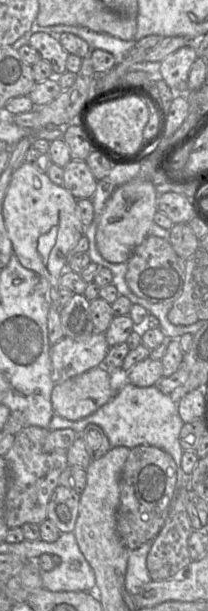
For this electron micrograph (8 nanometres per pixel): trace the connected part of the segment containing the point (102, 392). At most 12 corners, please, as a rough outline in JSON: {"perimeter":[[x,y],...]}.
{"perimeter":[[103,366],[55,384],[54,414],[81,420],[112,400]]}

